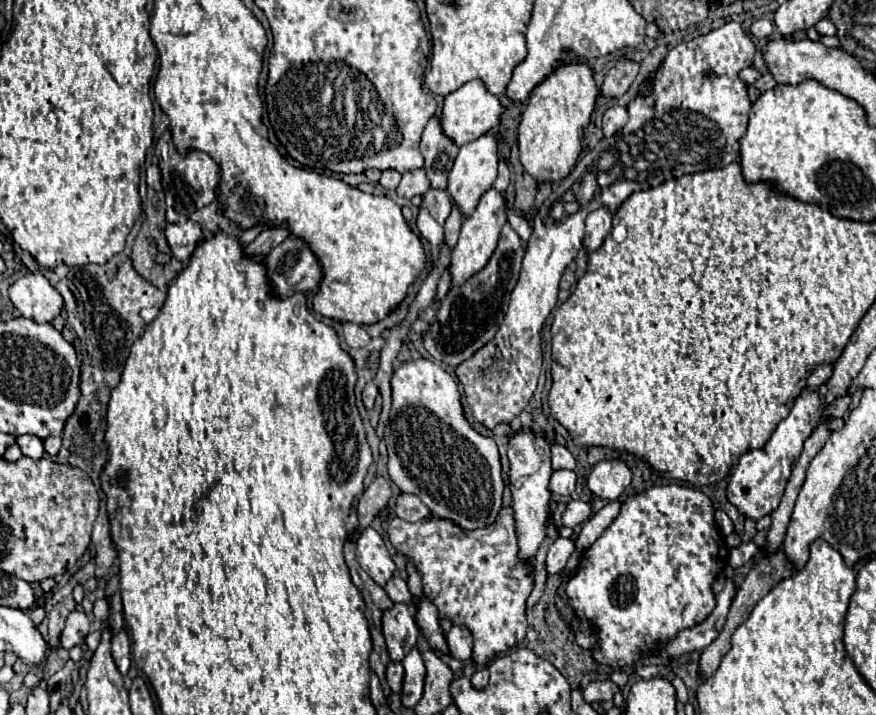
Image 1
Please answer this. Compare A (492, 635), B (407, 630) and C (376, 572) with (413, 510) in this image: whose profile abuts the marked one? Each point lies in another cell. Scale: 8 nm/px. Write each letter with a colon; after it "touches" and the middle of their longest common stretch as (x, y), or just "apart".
A: touches (411, 521)
B: apart
C: apart

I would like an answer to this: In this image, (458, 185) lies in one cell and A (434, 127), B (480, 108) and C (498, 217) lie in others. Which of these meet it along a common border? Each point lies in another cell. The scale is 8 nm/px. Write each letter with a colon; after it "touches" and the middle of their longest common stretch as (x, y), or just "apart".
A: touches (451, 168)
B: touches (474, 140)
C: touches (478, 202)

